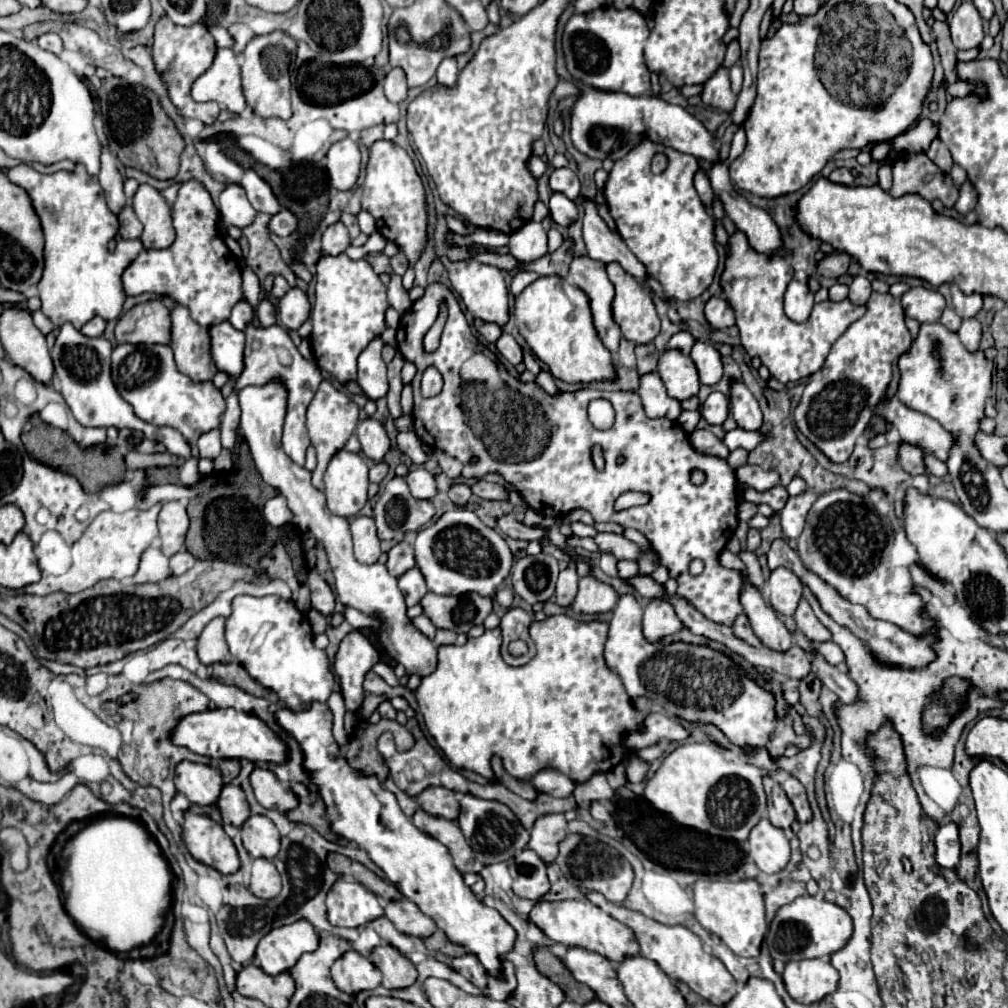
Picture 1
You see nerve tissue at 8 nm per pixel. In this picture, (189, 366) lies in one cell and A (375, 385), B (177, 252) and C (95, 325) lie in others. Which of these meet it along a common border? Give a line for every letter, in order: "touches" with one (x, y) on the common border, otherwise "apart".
A: apart
B: touches (191, 316)
C: apart

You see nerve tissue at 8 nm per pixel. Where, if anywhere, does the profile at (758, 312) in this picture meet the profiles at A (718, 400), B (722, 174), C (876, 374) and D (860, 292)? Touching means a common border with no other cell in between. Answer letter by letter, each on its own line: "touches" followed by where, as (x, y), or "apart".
A: apart
B: touches (755, 250)
C: touches (838, 338)
D: touches (854, 302)

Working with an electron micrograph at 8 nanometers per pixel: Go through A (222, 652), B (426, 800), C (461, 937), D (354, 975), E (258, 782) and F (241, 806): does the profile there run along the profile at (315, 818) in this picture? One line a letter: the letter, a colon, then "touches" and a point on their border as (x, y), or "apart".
A: apart
B: apart
C: touches (330, 827)
D: apart
E: touches (292, 808)
F: apart

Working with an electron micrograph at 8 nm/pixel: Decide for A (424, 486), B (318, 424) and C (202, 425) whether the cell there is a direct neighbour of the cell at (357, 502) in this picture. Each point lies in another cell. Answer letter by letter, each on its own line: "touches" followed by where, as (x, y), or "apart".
A: apart
B: touches (327, 466)
C: apart

